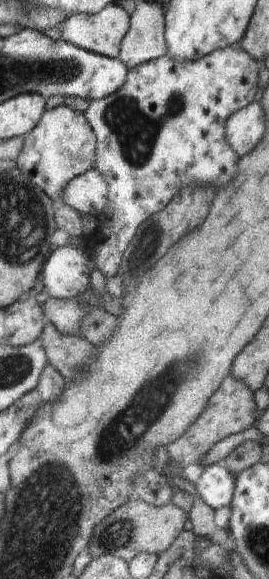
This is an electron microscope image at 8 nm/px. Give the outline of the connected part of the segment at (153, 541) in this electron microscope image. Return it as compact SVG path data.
M138 499L135 502L126 502L118 510L110 514L106 520L102 520L94 528L90 554L96 558L105 555L113 555L131 562L138 553L160 555L168 550L179 534L189 526L189 514L177 508L173 503L166 506L154 507Z

